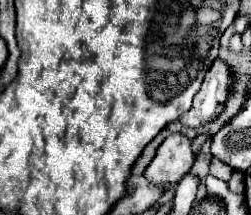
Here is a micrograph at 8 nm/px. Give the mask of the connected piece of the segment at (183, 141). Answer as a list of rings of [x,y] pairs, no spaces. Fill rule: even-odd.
[[[173,133],[157,149],[157,155],[145,169],[145,177],[151,183],[173,187],[191,171],[193,163],[195,157],[191,151],[191,141],[179,133]]]

